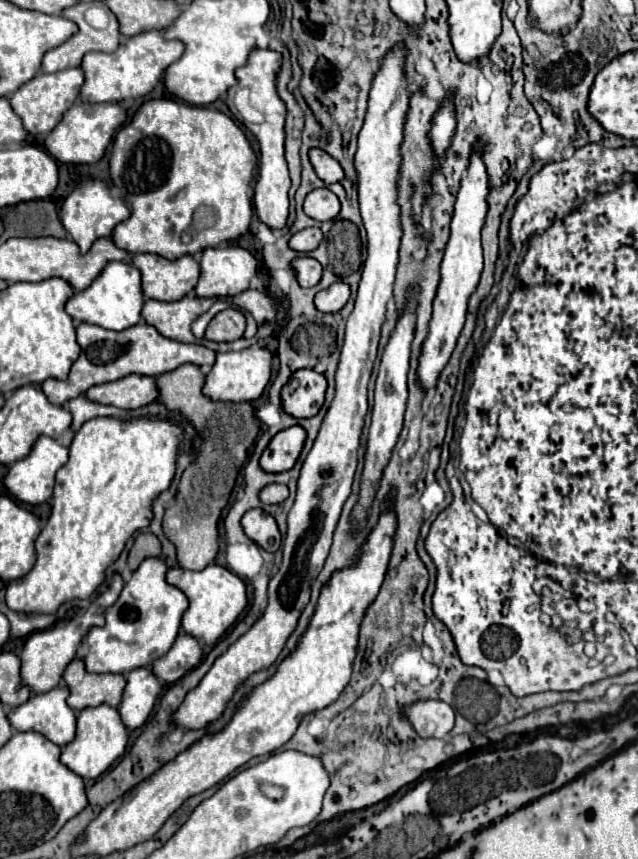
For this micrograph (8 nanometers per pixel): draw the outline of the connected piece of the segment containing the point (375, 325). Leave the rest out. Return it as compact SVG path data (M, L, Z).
M392 48L380 72L374 78L368 112L364 126L358 136L358 152L356 152L356 172L358 172L358 196L360 196L360 212L368 232L368 256L364 260L362 280L358 286L358 296L352 314L346 320L346 334L342 344L342 354L336 370L336 396L332 406L328 408L320 432L314 440L312 450L308 452L300 478L296 500L288 512L288 532L284 540L284 560L278 574L270 580L268 586L268 608L264 616L244 634L240 636L228 652L216 658L210 672L202 678L202 682L186 696L178 712L174 714L174 724L182 730L200 730L206 728L208 722L220 716L220 710L226 708L234 690L258 670L268 668L284 648L288 636L294 632L296 622L310 600L310 584L320 574L324 560L328 556L332 534L338 524L342 506L352 492L352 480L358 462L360 434L364 428L364 418L368 412L368 380L372 374L372 366L376 360L376 350L380 342L380 328L386 320L386 304L392 298L394 288L394 272L398 264L398 248L402 238L400 228L400 206L396 204L396 184L400 178L400 144L402 144L402 128L408 112L408 82L402 72L406 58L406 48Z

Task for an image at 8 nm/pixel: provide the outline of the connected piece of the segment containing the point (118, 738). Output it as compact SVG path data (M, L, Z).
M110 706L86 708L78 714L76 738L62 748L60 762L66 768L70 768L74 774L82 776L84 780L96 780L126 752L126 744L128 744L128 734L116 708L110 708Z

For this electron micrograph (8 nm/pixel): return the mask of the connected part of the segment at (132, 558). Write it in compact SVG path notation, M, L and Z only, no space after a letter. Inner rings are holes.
M140 534L134 540L134 546L132 546L130 554L128 554L128 568L136 570L142 560L156 558L156 556L160 556L160 552L162 552L160 540L154 534Z

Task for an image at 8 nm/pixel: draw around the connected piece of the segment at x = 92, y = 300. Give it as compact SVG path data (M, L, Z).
M108 262L100 276L86 290L76 292L66 302L66 312L76 322L96 324L110 330L126 330L140 322L140 310L144 304L140 282L140 272L130 262Z

